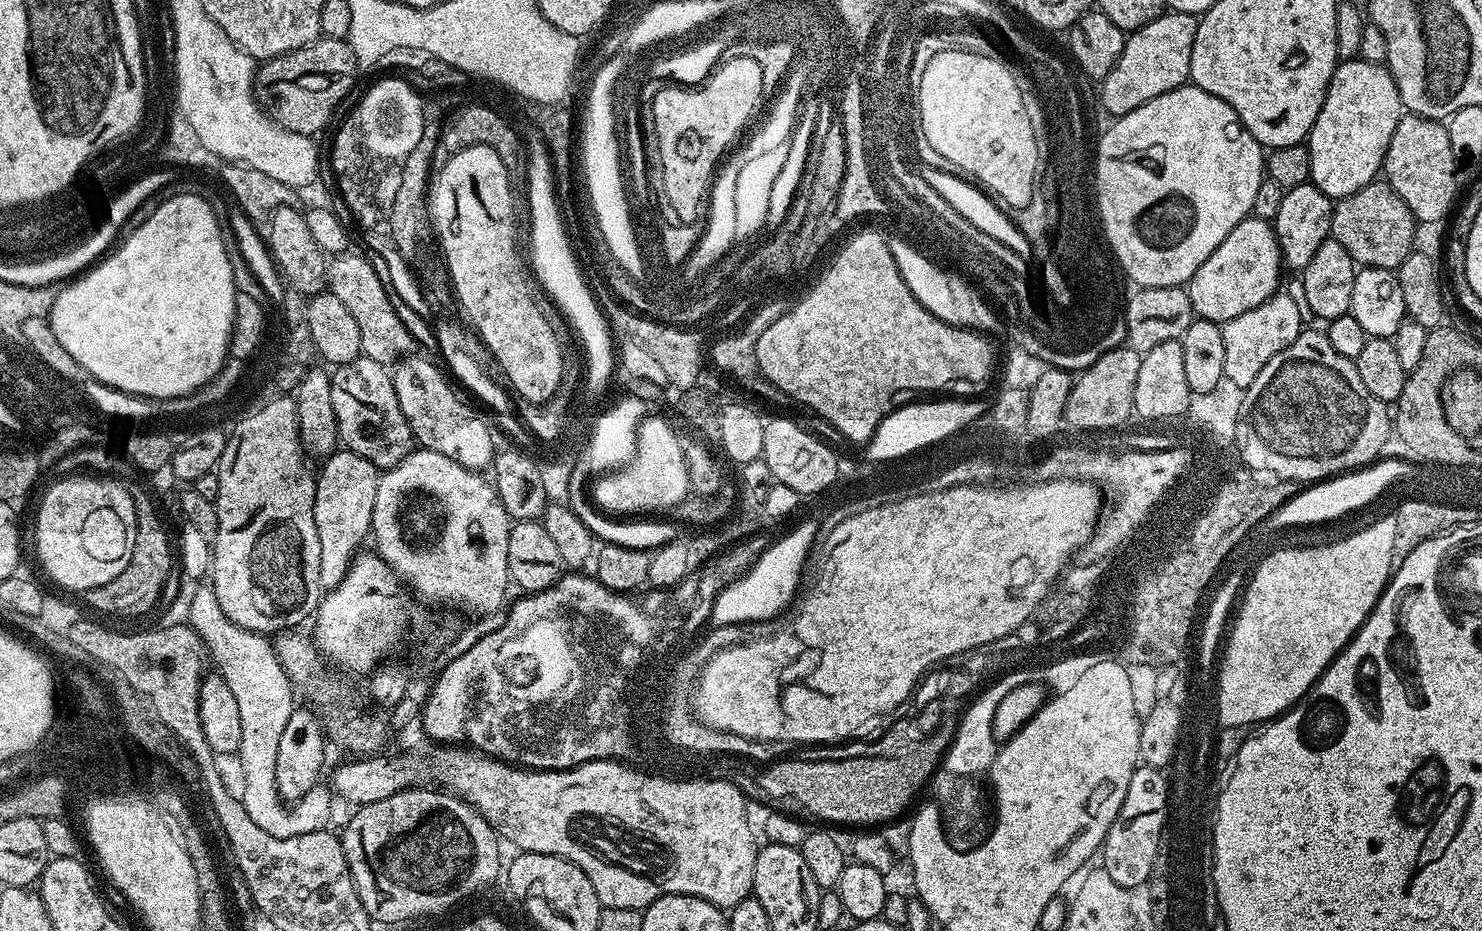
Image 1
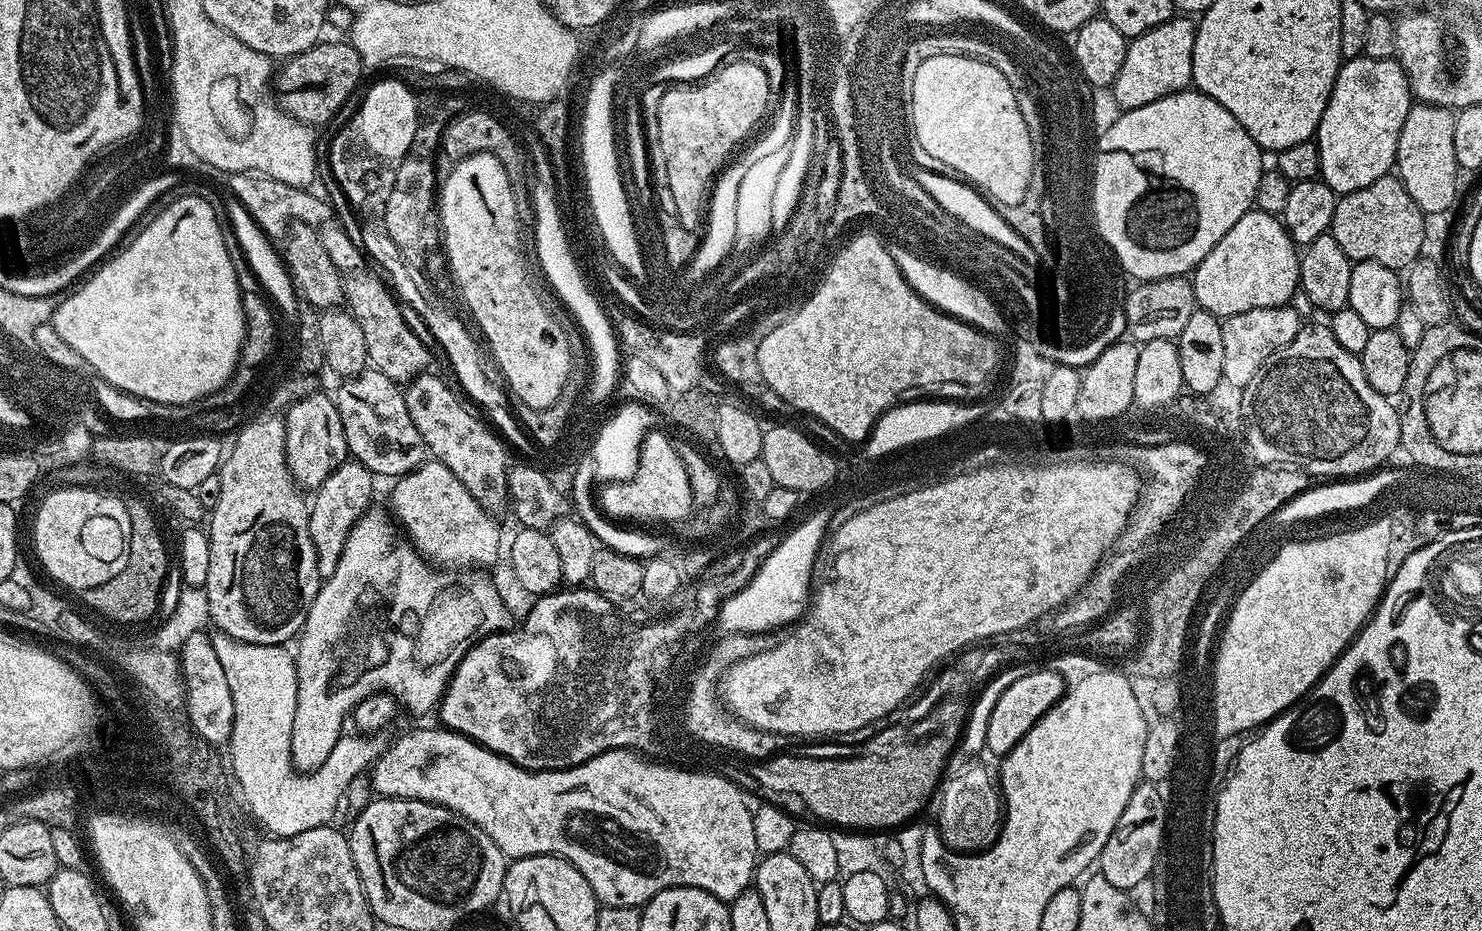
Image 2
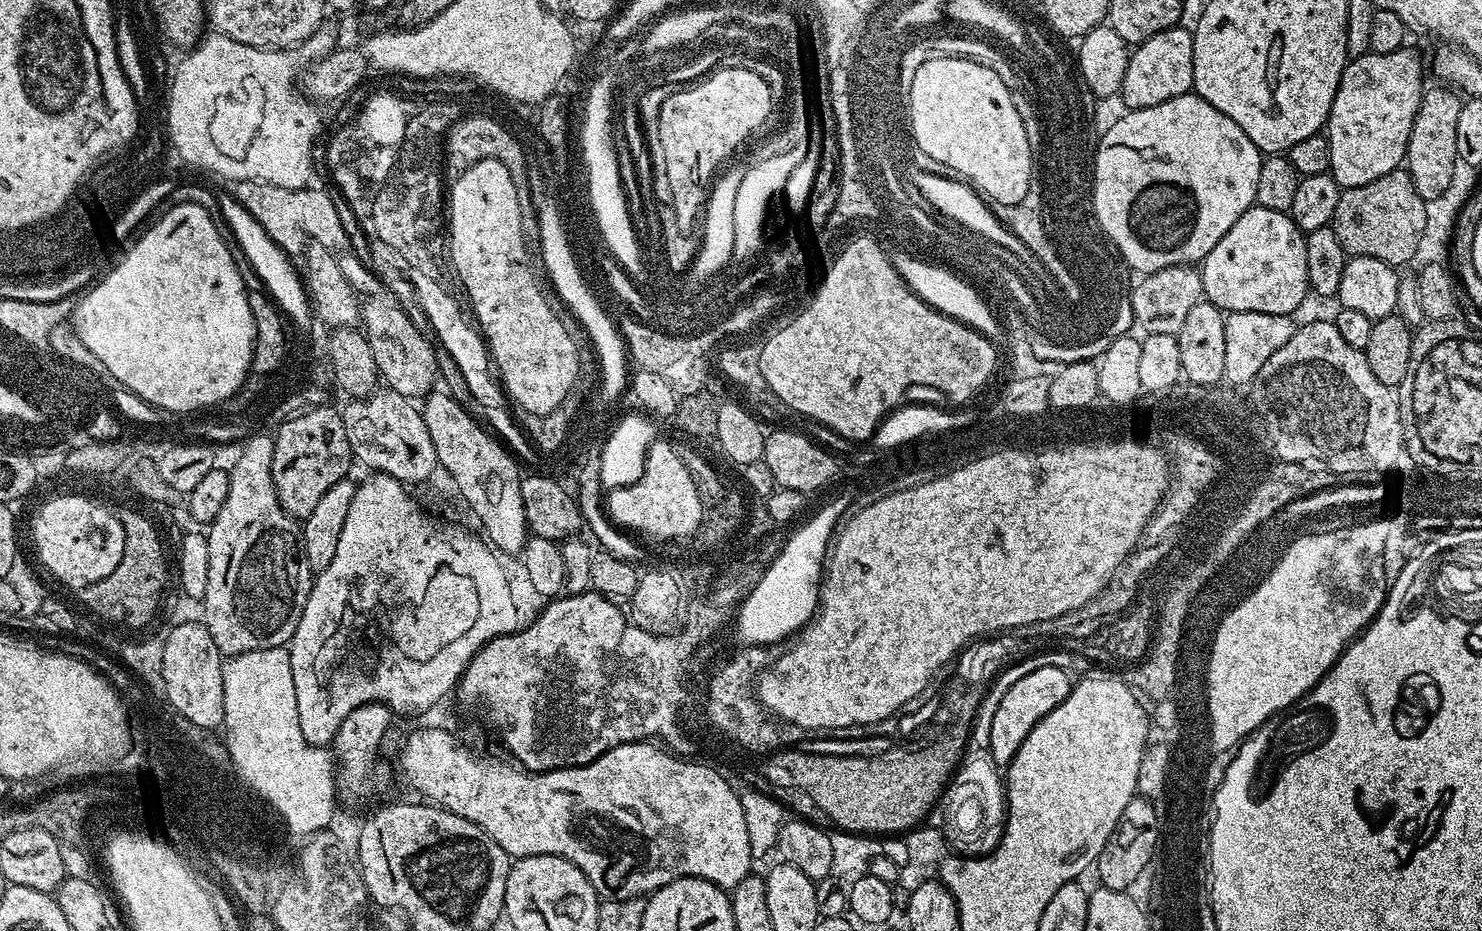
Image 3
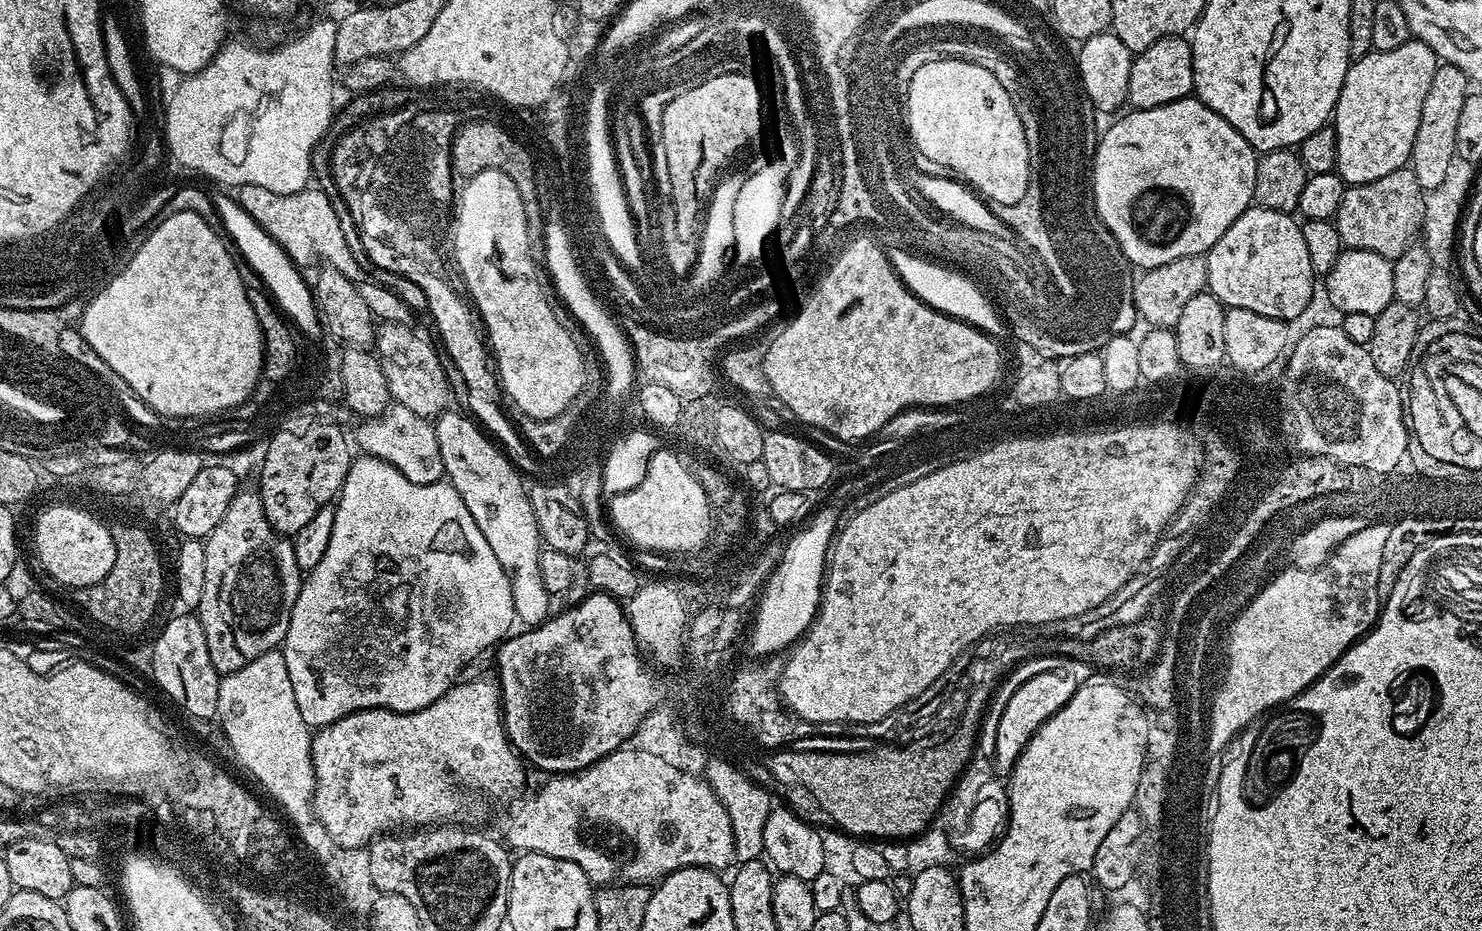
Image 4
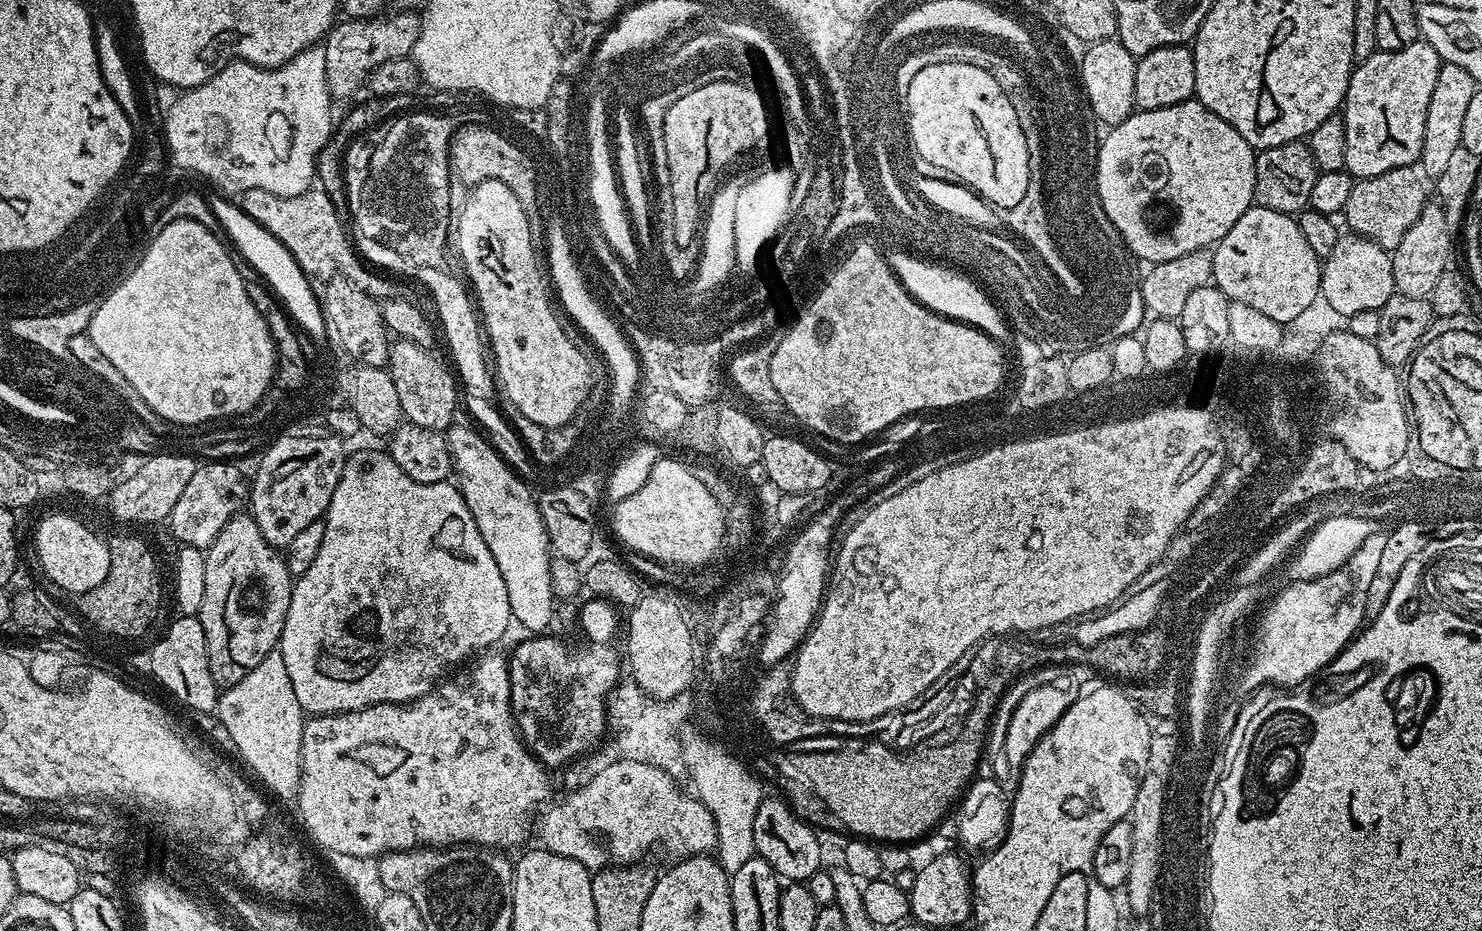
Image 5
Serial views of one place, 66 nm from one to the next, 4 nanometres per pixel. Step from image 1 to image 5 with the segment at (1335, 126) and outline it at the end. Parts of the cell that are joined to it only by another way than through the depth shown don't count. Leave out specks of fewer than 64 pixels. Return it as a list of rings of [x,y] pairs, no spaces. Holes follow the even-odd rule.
[[[1421,38],[1410,46],[1393,52],[1377,50],[1373,56],[1359,61],[1353,67],[1352,77],[1344,95],[1342,115],[1346,126],[1346,162],[1344,167],[1354,178],[1386,174],[1398,166],[1410,166],[1420,159],[1422,134],[1426,130],[1426,106],[1430,106],[1430,94],[1434,94],[1434,82],[1438,82],[1441,66],[1439,54],[1428,41]]]

